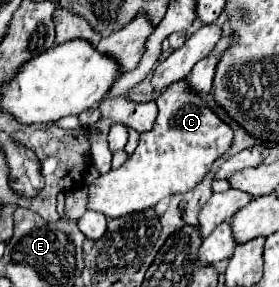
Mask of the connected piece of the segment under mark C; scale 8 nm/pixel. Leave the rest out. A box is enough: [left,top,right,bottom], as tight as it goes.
[88,77,232,217]

